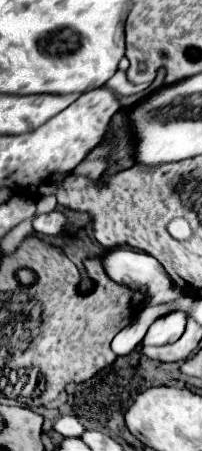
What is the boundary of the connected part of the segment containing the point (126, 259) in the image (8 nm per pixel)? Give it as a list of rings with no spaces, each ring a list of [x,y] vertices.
[[[114,249],[104,257],[106,273],[130,289],[150,295],[150,303],[166,303],[182,297],[178,285],[168,277],[158,259],[134,249]]]

